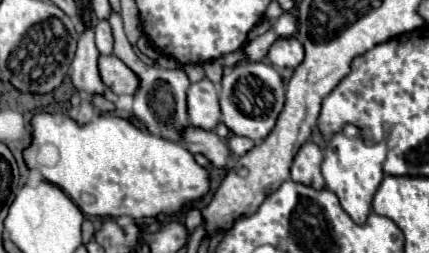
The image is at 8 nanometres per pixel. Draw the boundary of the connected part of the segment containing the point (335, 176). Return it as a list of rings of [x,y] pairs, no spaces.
[[[347,124],[341,132],[327,140],[323,150],[321,174],[331,192],[337,194],[343,210],[357,222],[363,224],[371,212],[371,198],[377,192],[377,186],[383,180],[383,162],[385,162],[387,146],[385,140],[379,144],[365,144],[361,130],[353,124]]]

